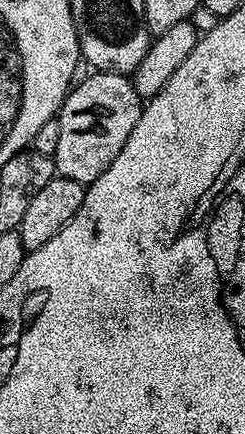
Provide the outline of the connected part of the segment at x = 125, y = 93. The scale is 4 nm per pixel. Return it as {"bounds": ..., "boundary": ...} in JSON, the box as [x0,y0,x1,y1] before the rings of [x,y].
{"bounds":[53,71,144,186],"boundary":[[[95,71],[89,75],[83,75],[71,87],[62,103],[62,109],[56,117],[60,126],[60,142],[56,142],[53,154],[57,175],[72,178],[87,186],[96,182],[96,178],[100,178],[100,174],[104,174],[104,170],[116,162],[116,154],[124,150],[128,134],[132,134],[136,122],[140,122],[144,103],[136,94],[130,76]]]}

